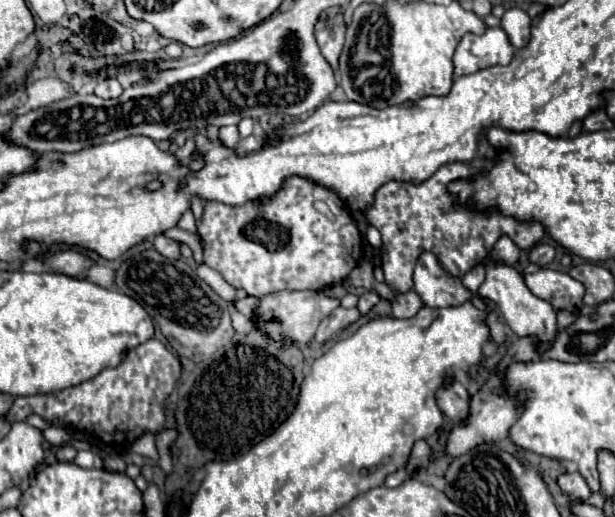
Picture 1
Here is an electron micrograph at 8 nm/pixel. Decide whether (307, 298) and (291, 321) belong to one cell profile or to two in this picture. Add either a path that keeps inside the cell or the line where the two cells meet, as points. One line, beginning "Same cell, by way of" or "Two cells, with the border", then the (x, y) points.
Same cell, by way of (302, 310)

